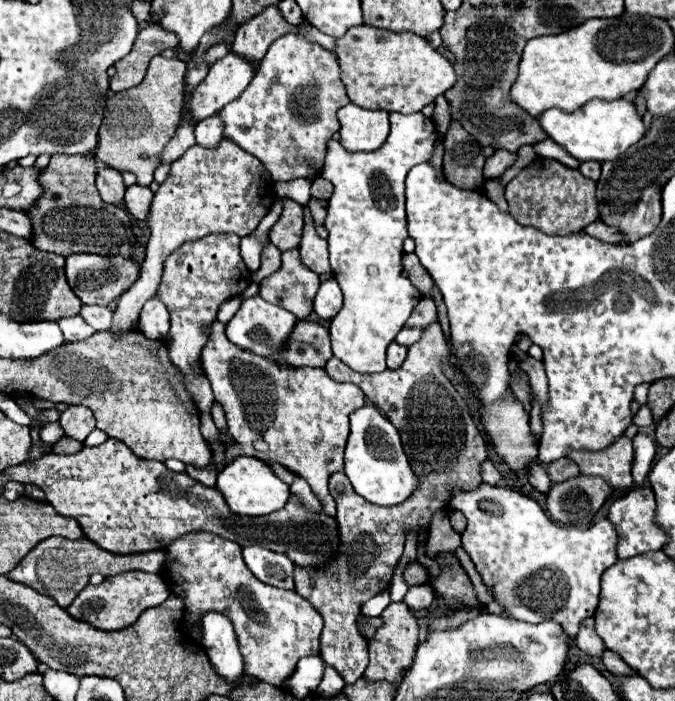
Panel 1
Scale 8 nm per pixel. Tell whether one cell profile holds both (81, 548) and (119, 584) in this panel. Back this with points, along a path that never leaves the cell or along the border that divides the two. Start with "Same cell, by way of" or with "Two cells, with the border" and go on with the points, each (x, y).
Two cells, with the border (105, 578), (113, 577), (114, 575), (119, 575), (120, 573), (127, 573), (128, 571), (145, 571), (146, 573), (160, 574)

